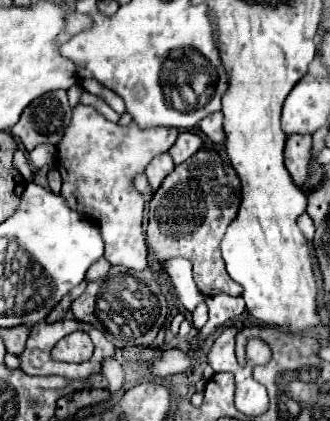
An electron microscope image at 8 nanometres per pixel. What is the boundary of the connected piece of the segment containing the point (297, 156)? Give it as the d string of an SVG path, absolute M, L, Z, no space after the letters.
M291 135L285 143L285 167L297 187L303 187L309 175L311 135Z

